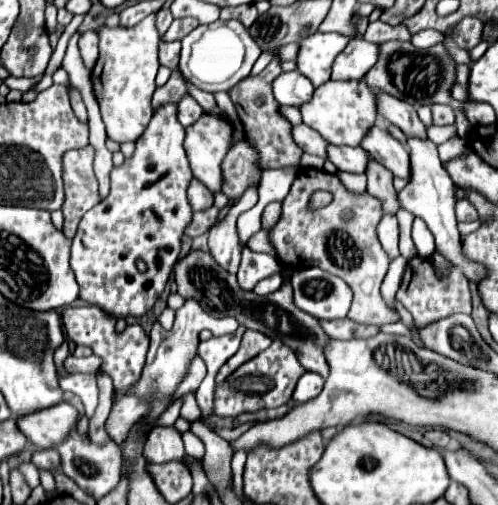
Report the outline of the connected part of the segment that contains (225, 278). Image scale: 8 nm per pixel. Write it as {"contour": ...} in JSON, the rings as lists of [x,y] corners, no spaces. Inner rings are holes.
{"contour":[[[199,249],[191,251],[187,257],[177,261],[173,265],[173,275],[177,275],[179,293],[185,299],[189,299],[189,297],[197,299],[201,303],[201,307],[213,317],[233,315],[247,329],[255,329],[271,339],[283,341],[297,355],[297,359],[305,367],[305,371],[319,373],[323,379],[327,379],[329,365],[327,365],[323,351],[325,351],[325,343],[329,343],[329,337],[325,335],[325,331],[321,331],[321,325],[315,317],[311,317],[309,313],[297,309],[293,305],[293,289],[289,287],[289,283],[281,285],[275,293],[271,293],[267,297],[259,297],[255,293],[245,293],[243,289],[239,289],[235,275],[221,269],[211,259],[209,253],[199,251]],[[205,257],[209,257],[209,259],[205,259]]]}

